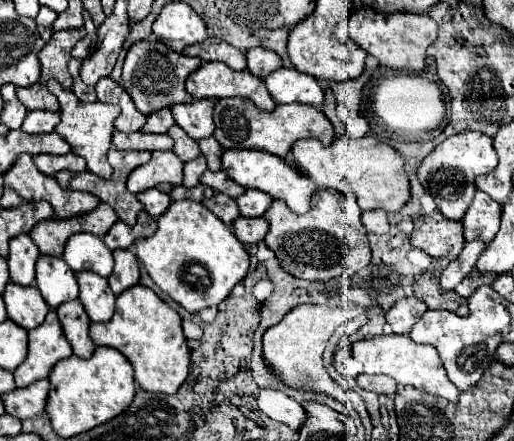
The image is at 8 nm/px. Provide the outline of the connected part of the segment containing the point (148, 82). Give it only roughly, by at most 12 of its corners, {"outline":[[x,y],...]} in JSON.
{"outline":[[152,37],[128,51],[122,83],[148,117],[192,103],[198,57]]}

